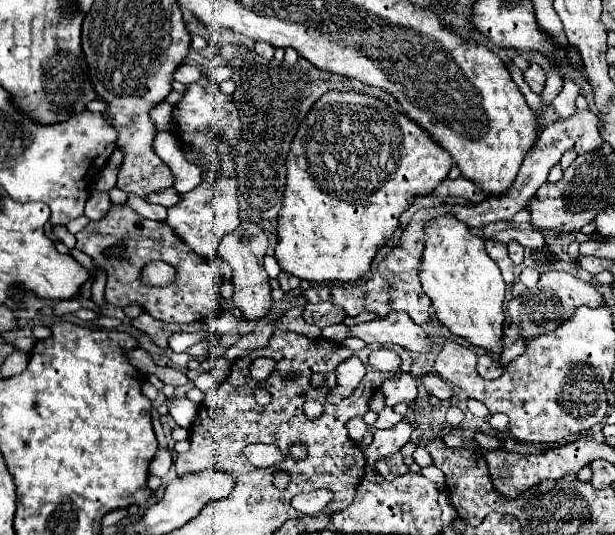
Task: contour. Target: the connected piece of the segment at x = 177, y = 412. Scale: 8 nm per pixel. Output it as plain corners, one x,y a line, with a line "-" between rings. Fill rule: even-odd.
186,396
184,398
176,398
172,404
170,404
170,416
176,420
176,424
180,428
190,428
190,424
194,422
194,416
198,412
198,404
188,400

